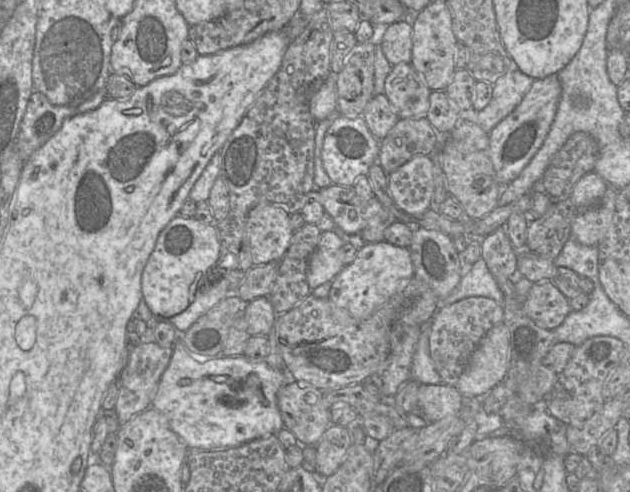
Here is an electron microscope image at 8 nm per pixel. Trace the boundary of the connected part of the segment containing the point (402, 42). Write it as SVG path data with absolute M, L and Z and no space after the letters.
M401 20L384 27L379 32L383 54L391 65L410 63L412 55L411 20Z

